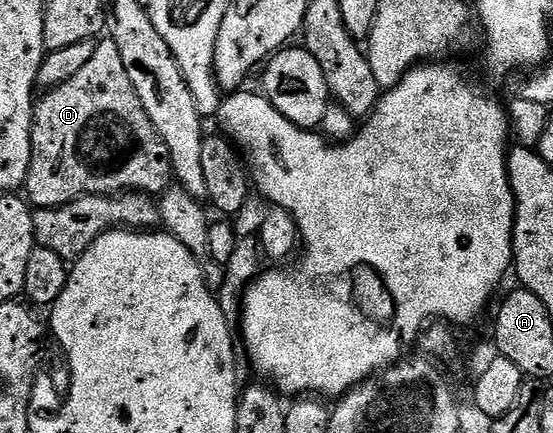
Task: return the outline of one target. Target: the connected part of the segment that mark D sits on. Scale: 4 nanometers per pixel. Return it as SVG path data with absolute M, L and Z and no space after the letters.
M98 40L95 55L91 55L85 66L44 96L36 102L33 111L33 158L23 186L24 192L29 192L30 206L54 209L80 197L111 197L118 193L160 195L174 184L169 149L151 119L147 119L147 111L143 111L135 87L131 87L127 67L123 67L119 47L113 41Z

